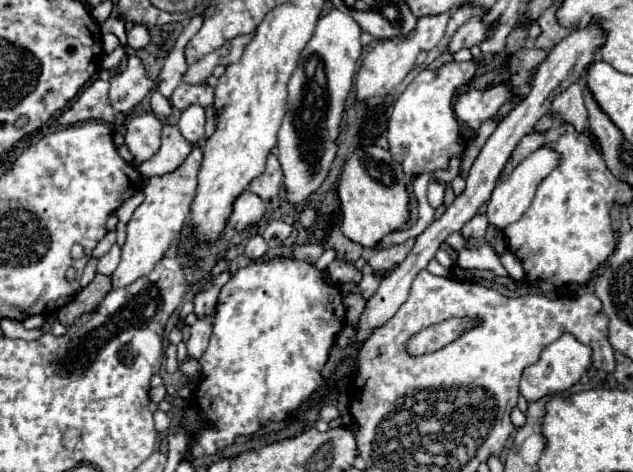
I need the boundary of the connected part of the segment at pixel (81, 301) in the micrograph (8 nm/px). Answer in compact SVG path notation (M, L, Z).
M95 275L95 279L71 303L67 303L57 311L57 321L65 327L71 327L73 321L79 319L83 313L95 311L109 291L111 291L111 279L105 275Z

